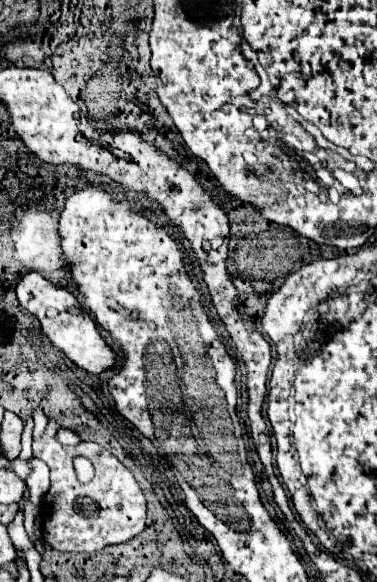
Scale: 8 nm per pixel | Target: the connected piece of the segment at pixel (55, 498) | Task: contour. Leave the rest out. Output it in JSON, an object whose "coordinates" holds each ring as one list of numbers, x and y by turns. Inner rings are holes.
{"coordinates":[[50,417,44,435,32,443,34,457,42,459,50,467,50,489,40,505,46,543,56,551,96,553,108,545,126,543,136,537,146,527,146,499,134,475,98,443,82,441,78,447,66,447,58,443,56,433,58,423],[76,455,88,457,96,467,94,479,86,485,76,477,72,465]]}

